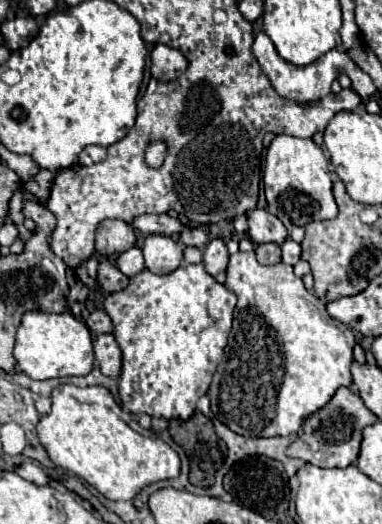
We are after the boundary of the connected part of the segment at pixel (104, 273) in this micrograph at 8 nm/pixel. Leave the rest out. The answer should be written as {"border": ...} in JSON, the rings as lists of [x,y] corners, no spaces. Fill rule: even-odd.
{"border":[[[102,257],[102,261],[100,261],[98,281],[100,281],[100,285],[102,285],[102,289],[104,289],[106,293],[122,291],[122,289],[126,289],[126,285],[128,285],[128,277],[126,277],[124,273],[120,273],[118,267],[112,265],[106,257]]]}

